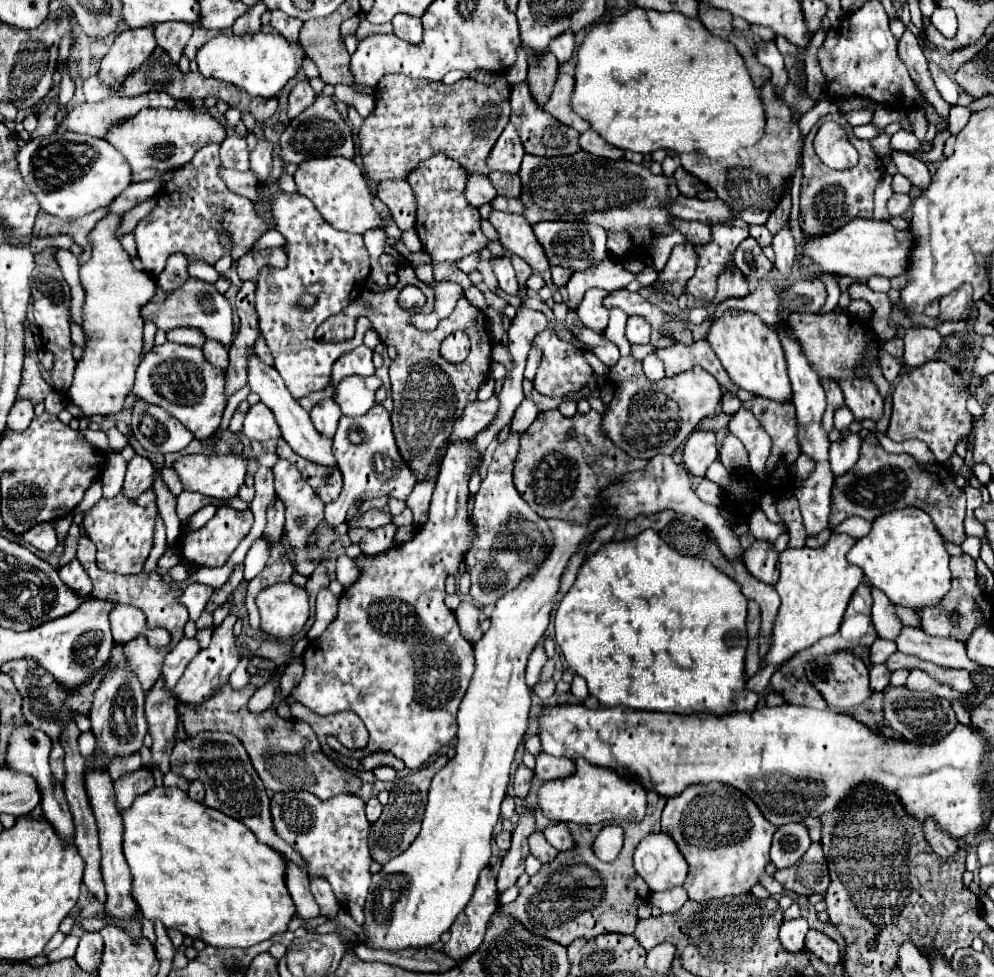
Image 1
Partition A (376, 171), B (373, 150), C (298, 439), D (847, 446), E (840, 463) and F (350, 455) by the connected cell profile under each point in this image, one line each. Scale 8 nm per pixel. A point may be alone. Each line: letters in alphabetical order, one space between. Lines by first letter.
A B
C
D E
F

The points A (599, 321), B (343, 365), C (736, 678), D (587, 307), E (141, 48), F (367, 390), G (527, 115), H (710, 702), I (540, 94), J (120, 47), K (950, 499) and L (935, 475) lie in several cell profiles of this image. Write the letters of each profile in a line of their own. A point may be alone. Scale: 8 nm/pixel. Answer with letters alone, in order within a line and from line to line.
A D
B
C H
E J
F
G
I
K L

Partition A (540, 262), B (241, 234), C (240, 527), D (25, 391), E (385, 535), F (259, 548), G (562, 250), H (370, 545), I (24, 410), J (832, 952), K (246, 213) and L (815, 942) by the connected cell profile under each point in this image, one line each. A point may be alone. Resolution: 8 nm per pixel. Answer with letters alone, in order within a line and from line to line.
A
B K
C
D
E H
F
G
I
J L

